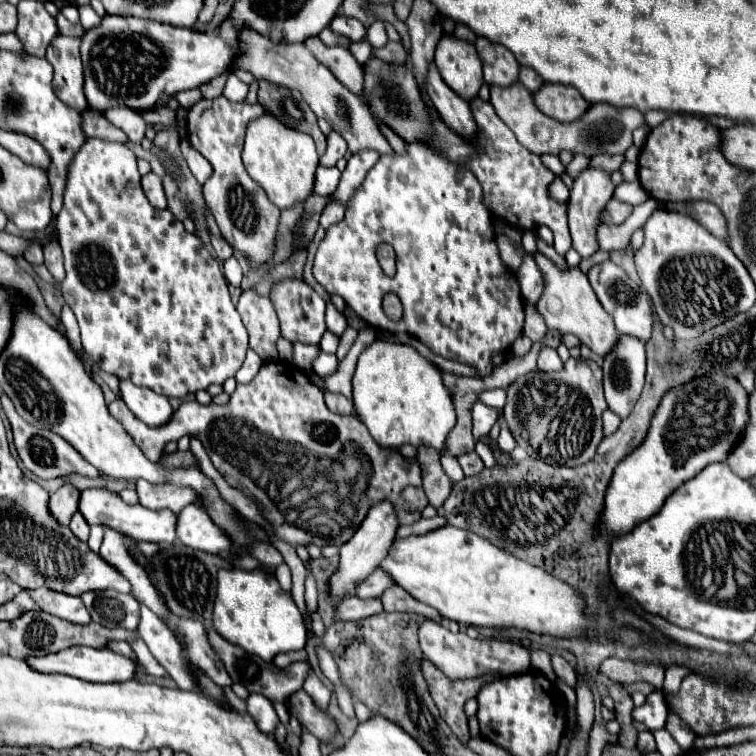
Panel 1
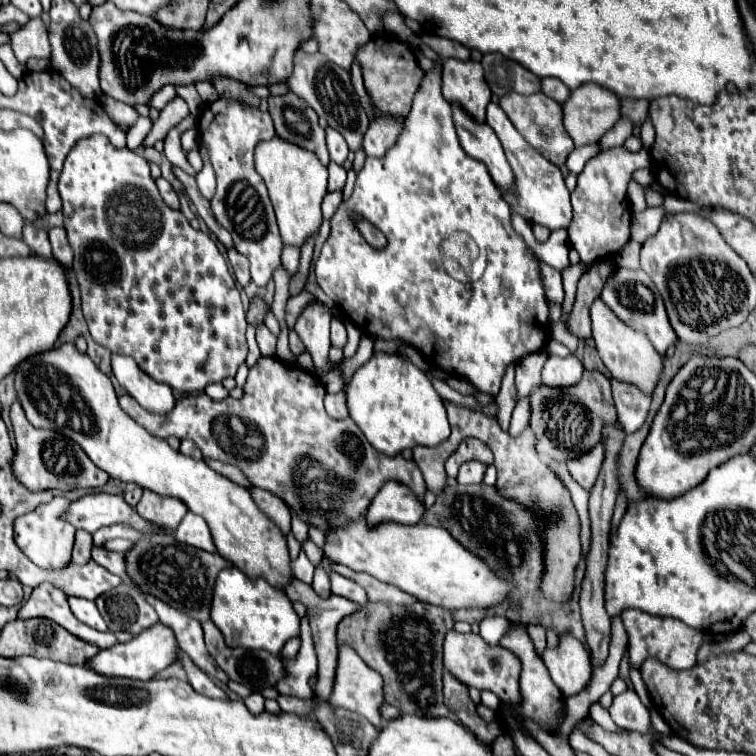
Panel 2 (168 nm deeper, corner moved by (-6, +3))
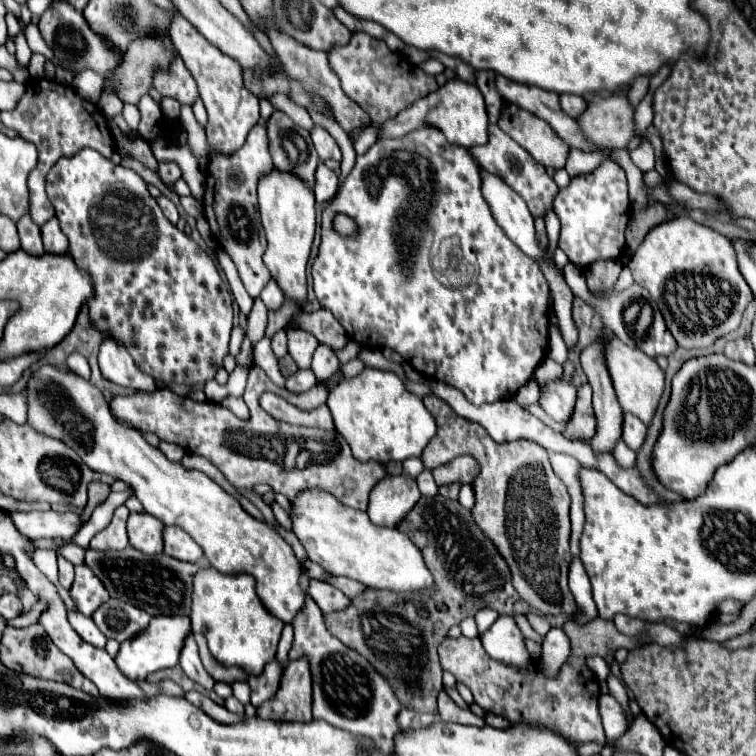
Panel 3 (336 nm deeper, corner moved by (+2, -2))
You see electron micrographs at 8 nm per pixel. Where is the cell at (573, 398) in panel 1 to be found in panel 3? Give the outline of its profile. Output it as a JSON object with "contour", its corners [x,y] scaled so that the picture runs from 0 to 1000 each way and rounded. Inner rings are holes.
{"contour":[[[772,508],[765,513],[765,526],[757,550],[746,558],[746,579],[751,582],[780,582],[788,569],[788,553],[783,553],[783,513]]]}

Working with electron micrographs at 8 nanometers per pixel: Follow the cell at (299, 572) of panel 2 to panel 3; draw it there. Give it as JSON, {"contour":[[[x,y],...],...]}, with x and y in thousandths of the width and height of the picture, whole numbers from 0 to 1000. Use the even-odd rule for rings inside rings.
{"contour":[[[407,783],[402,786],[402,802],[392,812],[386,828],[389,828],[389,849],[386,849],[386,860],[381,862],[381,870],[386,873],[386,870],[407,868],[410,881],[423,881],[423,878],[431,881],[431,918],[415,918],[415,931],[413,931],[415,950],[431,952],[444,963],[484,976],[492,981],[492,987],[500,995],[516,997],[519,976],[524,966],[529,966],[524,955],[524,947],[529,942],[529,929],[519,918],[513,902],[481,870],[476,870],[471,860],[458,857],[447,844],[442,844],[431,833],[426,810]]]}

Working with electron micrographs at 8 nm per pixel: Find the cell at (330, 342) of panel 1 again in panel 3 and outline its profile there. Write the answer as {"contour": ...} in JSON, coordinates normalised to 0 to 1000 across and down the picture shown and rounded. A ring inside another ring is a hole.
{"contour":[[[394,489],[378,503],[378,513],[384,513],[386,519],[410,516],[418,508],[421,508],[421,500],[418,500],[418,495],[413,489]]]}

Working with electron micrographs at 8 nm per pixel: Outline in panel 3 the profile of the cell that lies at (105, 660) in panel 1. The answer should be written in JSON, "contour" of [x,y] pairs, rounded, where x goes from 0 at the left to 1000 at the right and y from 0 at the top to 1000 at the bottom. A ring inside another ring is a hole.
{"contour":[[[204,815],[196,825],[193,833],[188,833],[180,844],[172,844],[167,849],[159,852],[159,862],[151,870],[156,886],[177,899],[193,899],[196,892],[214,886],[214,884],[228,884],[235,878],[235,865],[238,865],[238,854],[243,852],[243,844],[251,839],[251,820],[249,817],[228,817],[228,815]]]}

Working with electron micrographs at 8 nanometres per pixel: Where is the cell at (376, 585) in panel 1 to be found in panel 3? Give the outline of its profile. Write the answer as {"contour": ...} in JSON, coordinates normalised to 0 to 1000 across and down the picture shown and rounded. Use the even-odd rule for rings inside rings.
{"contour":[[[410,767],[407,783],[410,783],[410,788],[415,791],[415,796],[423,802],[423,807],[429,812],[455,807],[463,799],[460,788],[450,786],[450,780],[444,780],[439,772],[426,770],[426,767]]]}

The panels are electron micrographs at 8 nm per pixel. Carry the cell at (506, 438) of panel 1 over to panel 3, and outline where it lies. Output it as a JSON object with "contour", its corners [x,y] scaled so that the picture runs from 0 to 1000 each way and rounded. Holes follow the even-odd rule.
{"contour":[[[709,505],[693,508],[693,511],[683,519],[683,524],[680,524],[677,529],[680,529],[685,537],[690,537],[690,540],[706,534],[706,532],[712,529],[712,508],[709,508]]]}

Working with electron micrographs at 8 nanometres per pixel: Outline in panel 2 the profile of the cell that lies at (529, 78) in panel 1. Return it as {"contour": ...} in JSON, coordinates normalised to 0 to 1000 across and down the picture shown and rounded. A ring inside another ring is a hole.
{"contour":[[[722,102],[717,104],[717,120],[730,128],[738,136],[746,136],[754,128],[754,118],[743,112],[743,107],[735,107],[733,102]]]}

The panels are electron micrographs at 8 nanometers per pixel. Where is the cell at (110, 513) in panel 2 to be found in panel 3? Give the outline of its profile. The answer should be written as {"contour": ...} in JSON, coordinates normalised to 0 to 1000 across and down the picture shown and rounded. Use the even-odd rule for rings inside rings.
{"contour":[[[19,677],[13,680],[19,688],[19,696],[50,714],[50,712],[82,712],[82,714],[95,714],[95,709],[111,696],[108,683],[101,677]]]}

